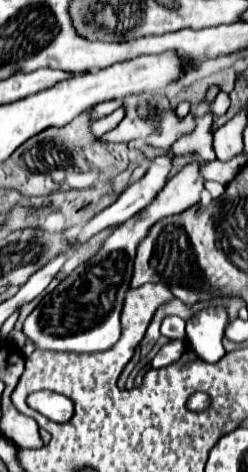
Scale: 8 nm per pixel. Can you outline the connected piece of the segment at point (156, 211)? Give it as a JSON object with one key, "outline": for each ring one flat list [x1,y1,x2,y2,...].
{"outline":[[197,162,185,166,173,178,169,178,153,202,139,210,129,222,117,226,91,260,77,266,69,278,65,278,37,304,23,326,23,332,29,336,29,340,41,350,55,352,103,352,113,348,121,338,119,314,131,284,137,246,149,234,151,226,155,226,161,218,169,214,181,214,195,206,199,202,201,190,203,178,199,174]]}

